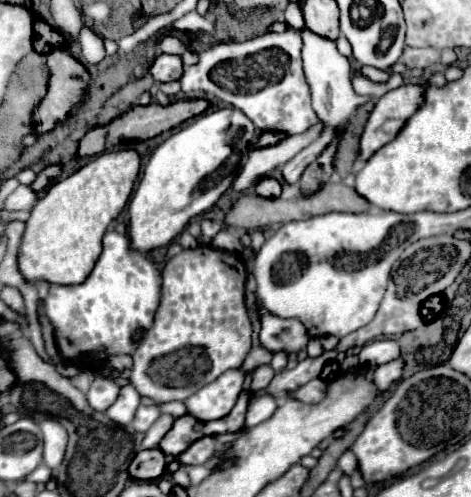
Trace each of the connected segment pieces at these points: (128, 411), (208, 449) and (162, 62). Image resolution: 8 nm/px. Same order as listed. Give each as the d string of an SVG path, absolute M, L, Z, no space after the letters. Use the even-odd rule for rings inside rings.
M123 385L117 401L105 411L105 415L111 421L117 421L119 425L129 425L135 417L139 403L141 403L141 395L137 393L137 389L133 385Z
M205 435L205 437L197 439L197 441L193 441L181 455L169 457L169 461L175 459L181 465L203 465L215 453L215 445L217 445L215 437L213 435Z
M159 55L155 63L151 65L151 75L157 83L169 83L177 81L183 75L183 61L175 55Z

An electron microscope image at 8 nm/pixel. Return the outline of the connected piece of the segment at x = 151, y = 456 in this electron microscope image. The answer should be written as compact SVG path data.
M151 449L151 451L139 451L133 461L129 463L127 471L133 479L141 479L141 481L151 481L163 475L165 471L165 455L159 449Z

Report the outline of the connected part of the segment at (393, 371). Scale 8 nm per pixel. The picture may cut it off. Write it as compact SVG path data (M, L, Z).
M401 359L383 363L383 365L379 365L379 367L375 369L375 373L373 373L373 383L377 385L379 391L387 391L389 385L393 385L397 379L401 379L401 373L403 373L403 361L401 361Z

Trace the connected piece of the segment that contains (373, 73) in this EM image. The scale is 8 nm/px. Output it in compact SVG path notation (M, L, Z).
M363 66L360 69L360 73L369 77L375 83L386 83L390 77L388 72L381 71L371 66Z

